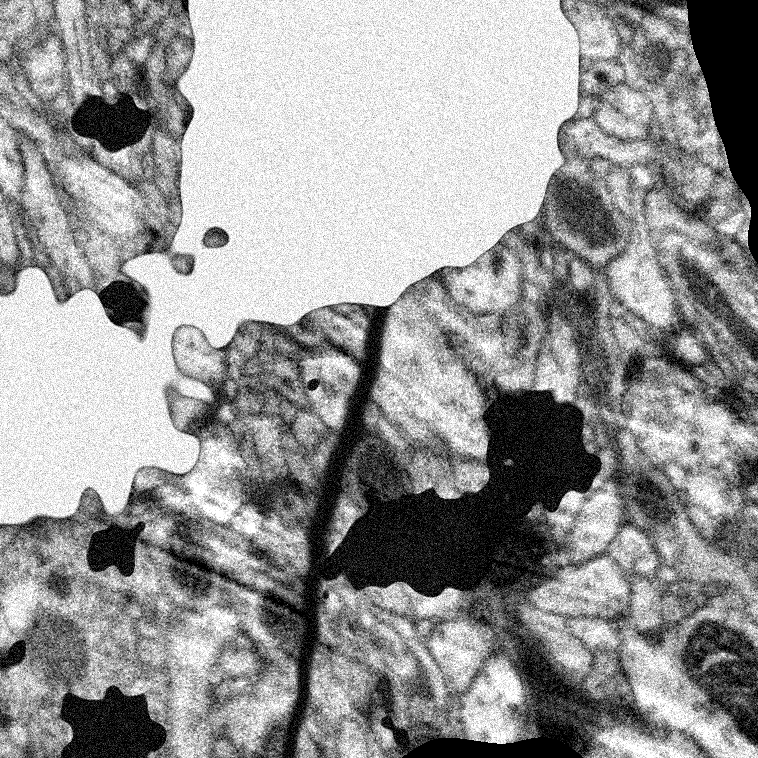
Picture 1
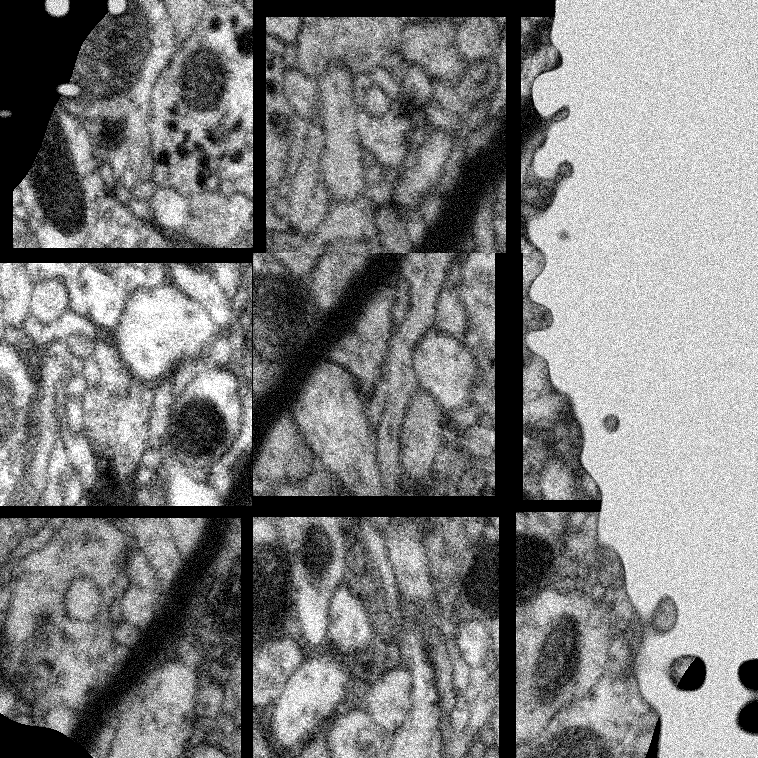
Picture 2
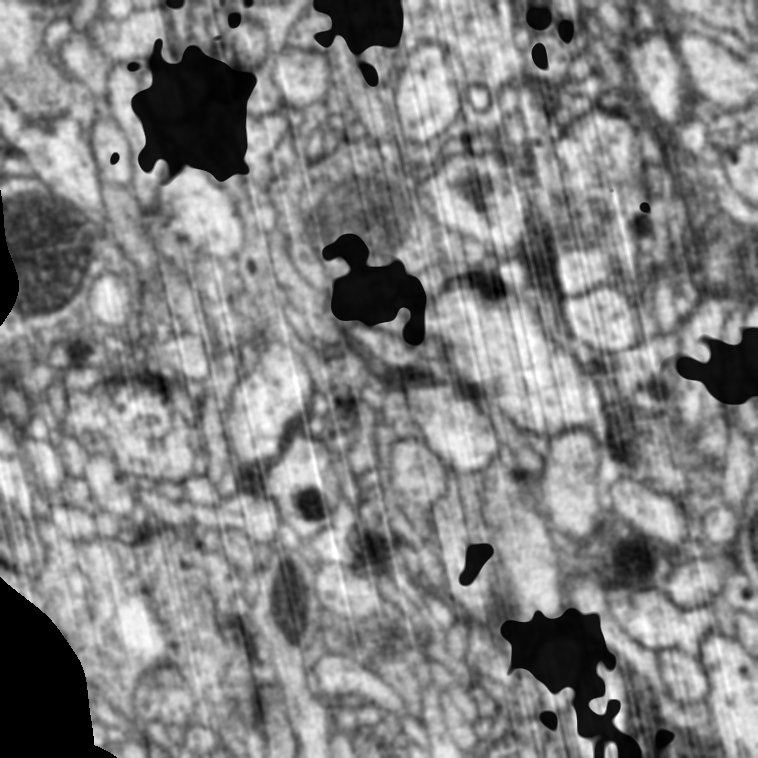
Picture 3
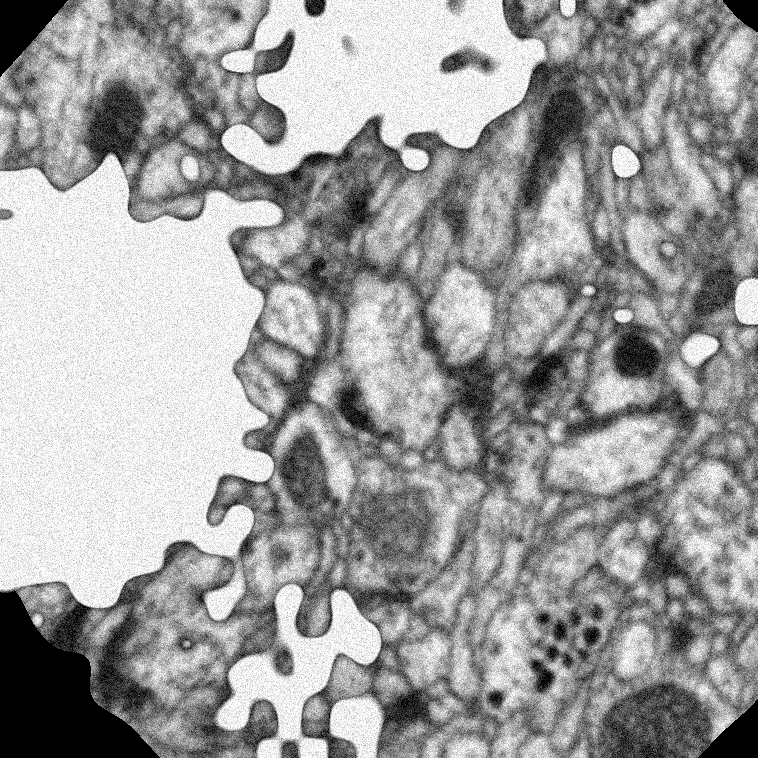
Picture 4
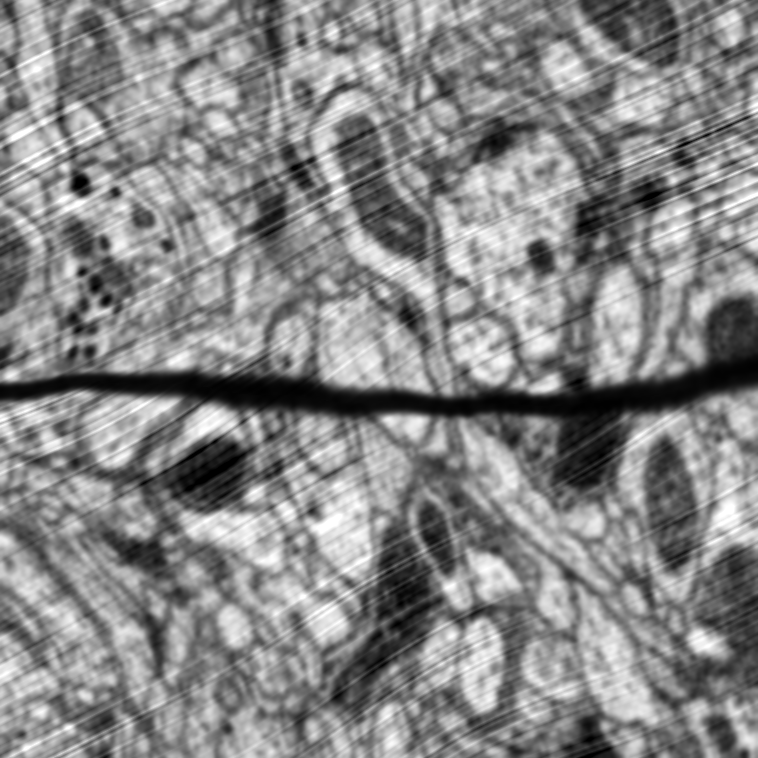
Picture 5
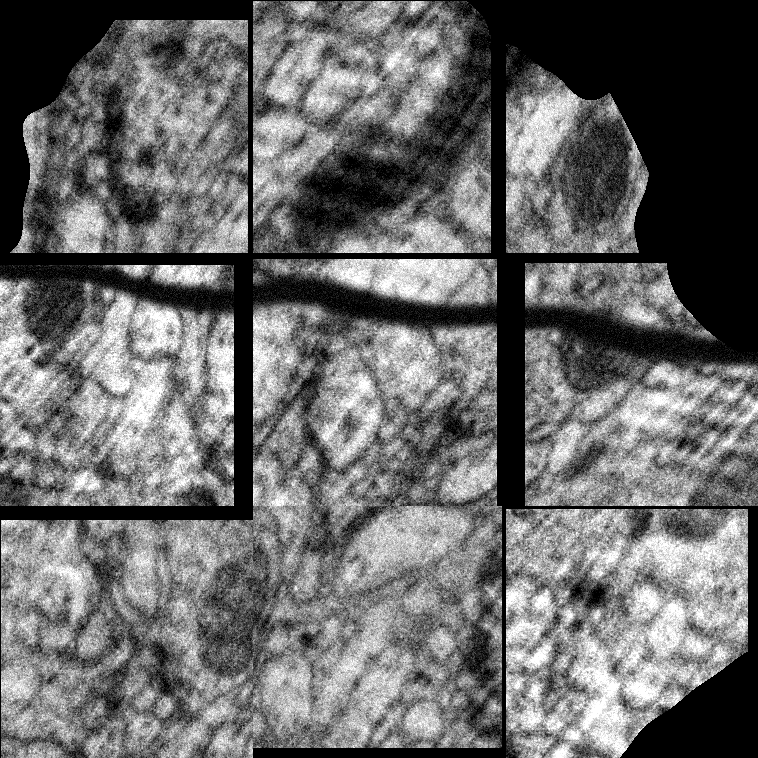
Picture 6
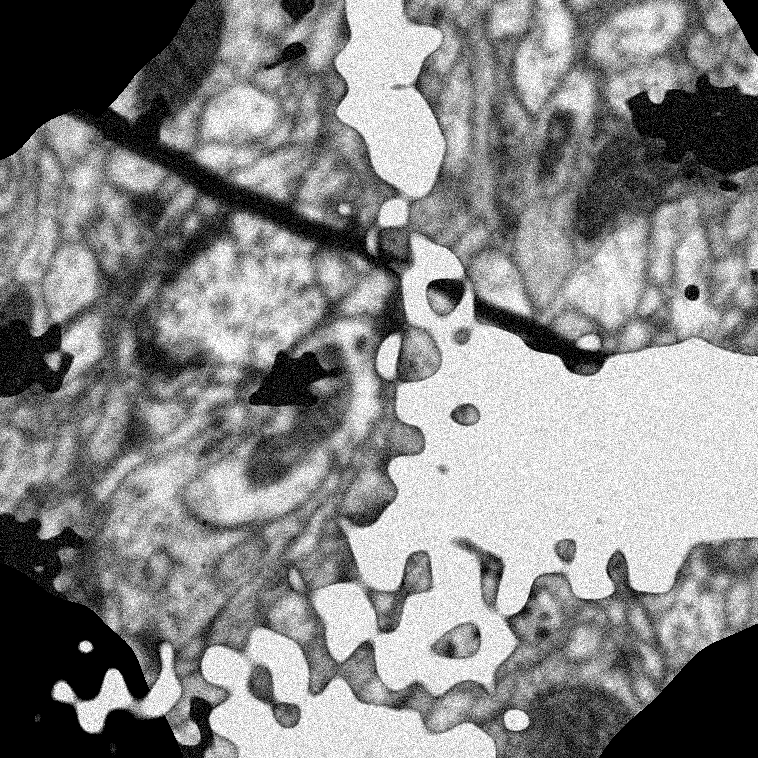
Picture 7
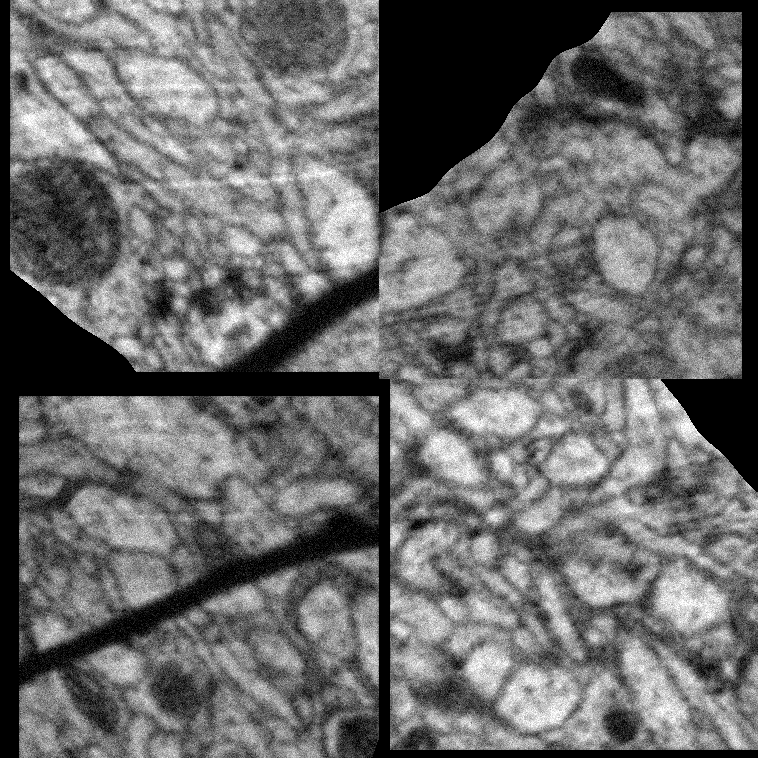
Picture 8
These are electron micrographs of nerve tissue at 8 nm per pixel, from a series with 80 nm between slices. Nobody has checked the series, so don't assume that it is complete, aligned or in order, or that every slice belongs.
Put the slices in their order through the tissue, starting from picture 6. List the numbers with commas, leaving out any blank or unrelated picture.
6, 1, 8, 3, 4, 7, 5, 2

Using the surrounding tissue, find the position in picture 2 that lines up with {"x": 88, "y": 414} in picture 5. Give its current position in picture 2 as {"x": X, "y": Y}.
{"x": 143, "y": 308}

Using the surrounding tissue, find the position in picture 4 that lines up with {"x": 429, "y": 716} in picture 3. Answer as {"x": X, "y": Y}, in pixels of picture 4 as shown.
{"x": 660, "y": 101}

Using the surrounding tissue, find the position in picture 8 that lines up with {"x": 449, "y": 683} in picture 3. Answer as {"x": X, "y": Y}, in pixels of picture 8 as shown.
{"x": 249, "y": 690}

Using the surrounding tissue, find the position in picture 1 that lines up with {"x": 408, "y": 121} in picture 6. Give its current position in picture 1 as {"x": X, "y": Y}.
{"x": 554, "y": 625}

